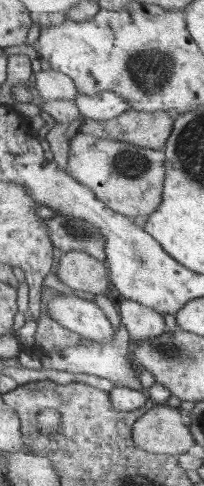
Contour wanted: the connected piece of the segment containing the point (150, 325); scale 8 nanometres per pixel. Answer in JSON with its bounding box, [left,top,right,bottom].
[120,300,167,342]

